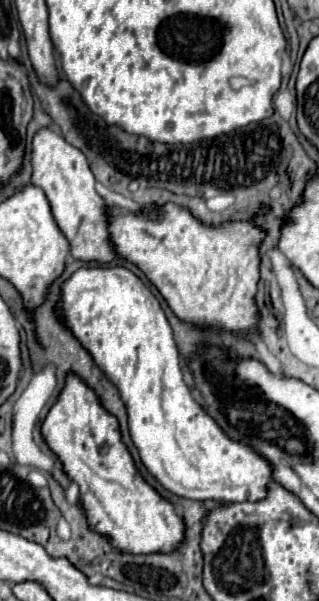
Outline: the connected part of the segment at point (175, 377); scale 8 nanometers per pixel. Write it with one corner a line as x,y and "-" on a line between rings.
82,266
66,282
60,284
60,298
54,306
56,318
68,328
84,348
88,348
94,364
116,384
128,410
128,428
140,460
146,470
172,494
190,500
222,500
222,502
256,502
266,496
266,484
272,480
272,466
250,446
230,440
220,426
192,398
180,368
180,354
172,336
172,328
160,308
156,296
144,282
124,266

